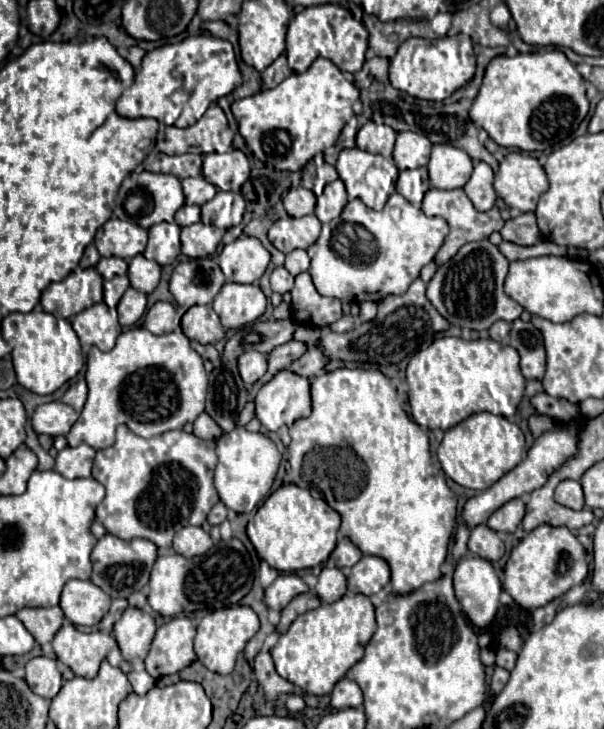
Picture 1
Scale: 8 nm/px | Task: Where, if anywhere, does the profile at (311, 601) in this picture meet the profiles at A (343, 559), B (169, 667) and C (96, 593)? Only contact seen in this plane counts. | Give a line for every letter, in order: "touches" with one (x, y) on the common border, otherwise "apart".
A: apart
B: apart
C: apart

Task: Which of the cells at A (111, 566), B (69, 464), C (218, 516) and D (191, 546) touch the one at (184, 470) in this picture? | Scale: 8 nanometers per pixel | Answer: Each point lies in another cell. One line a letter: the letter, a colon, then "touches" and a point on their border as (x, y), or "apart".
A: touches (136, 537)
B: touches (92, 463)
C: touches (210, 509)
D: touches (179, 530)

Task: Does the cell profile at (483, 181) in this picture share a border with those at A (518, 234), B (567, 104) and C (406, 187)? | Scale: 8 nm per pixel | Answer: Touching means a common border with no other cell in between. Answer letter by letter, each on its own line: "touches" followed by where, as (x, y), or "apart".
A: apart
B: apart
C: apart

